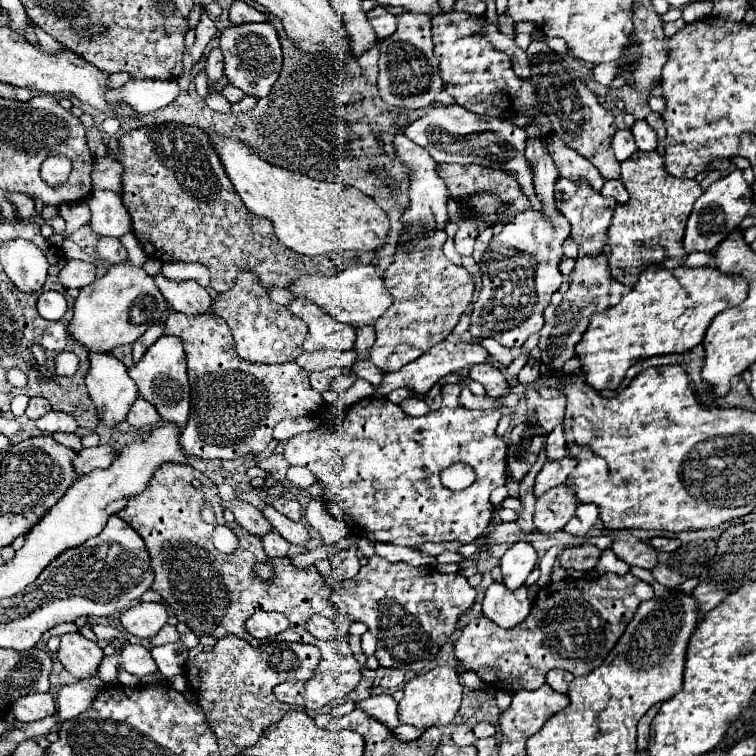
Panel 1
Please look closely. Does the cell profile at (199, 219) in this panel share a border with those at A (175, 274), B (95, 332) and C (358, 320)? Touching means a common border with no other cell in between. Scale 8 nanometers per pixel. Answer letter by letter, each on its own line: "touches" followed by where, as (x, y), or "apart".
A: touches (193, 262)
B: touches (140, 244)
C: touches (298, 280)

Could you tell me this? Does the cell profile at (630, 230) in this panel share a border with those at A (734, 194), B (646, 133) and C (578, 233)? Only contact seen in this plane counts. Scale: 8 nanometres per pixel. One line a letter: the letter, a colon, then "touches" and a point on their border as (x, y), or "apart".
A: touches (687, 221)
B: touches (646, 151)
C: touches (611, 219)

